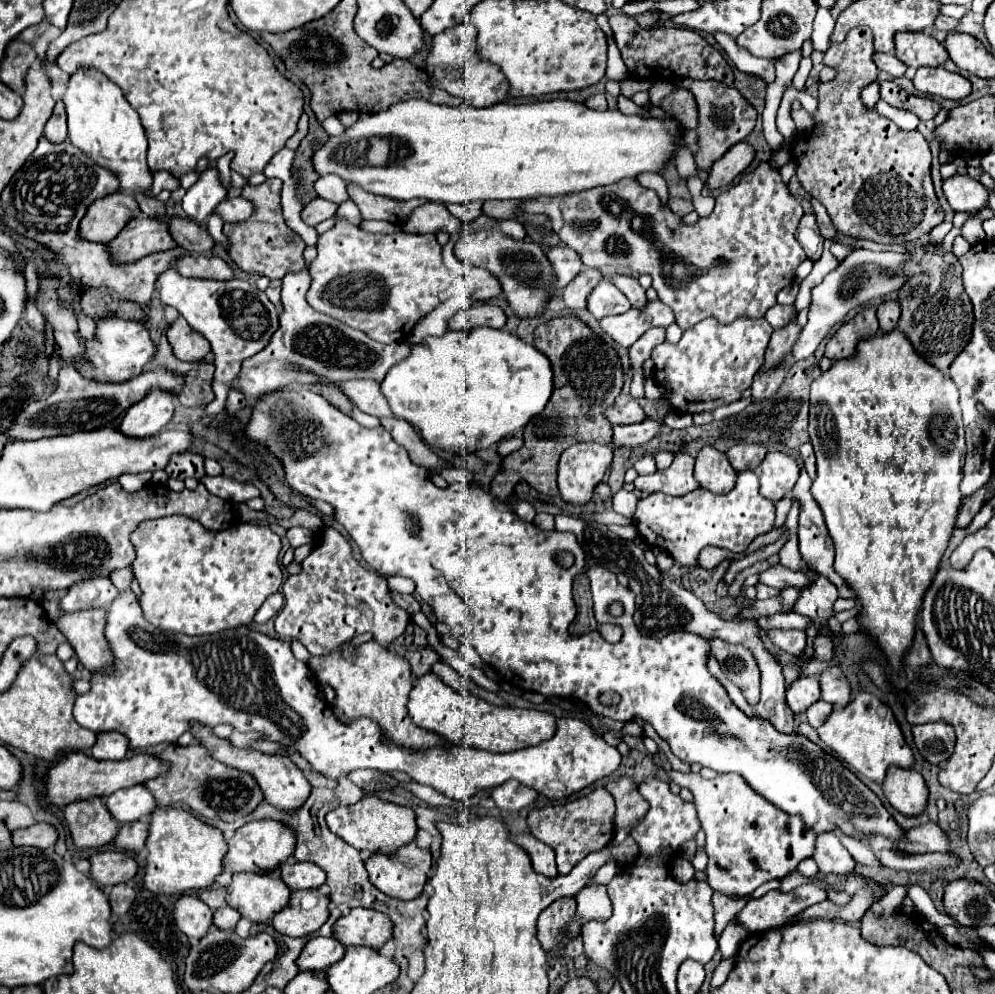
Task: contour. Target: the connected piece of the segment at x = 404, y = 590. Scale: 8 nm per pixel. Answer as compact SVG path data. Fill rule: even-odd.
M395 575L389 577L387 582L390 590L401 594L412 594L415 591L415 583L409 578Z

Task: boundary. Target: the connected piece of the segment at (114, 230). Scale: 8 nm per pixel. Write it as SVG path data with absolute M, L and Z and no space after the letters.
M107 195L87 207L83 223L79 223L79 237L91 239L93 243L109 243L119 235L127 221L139 213L139 205L131 195Z

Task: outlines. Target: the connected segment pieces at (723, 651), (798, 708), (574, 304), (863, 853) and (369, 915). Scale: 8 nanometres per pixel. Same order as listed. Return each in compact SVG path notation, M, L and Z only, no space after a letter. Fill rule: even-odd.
M709 639L711 653L717 657L721 669L725 671L727 679L733 681L749 701L749 705L759 703L759 667L745 647L739 645L729 645L727 641L719 639Z
M799 677L791 687L787 687L787 705L793 713L803 713L815 701L821 699L819 681L815 677Z
M583 269L565 289L563 289L563 301L569 311L581 311L587 309L587 295L595 289L595 285L601 281L601 273L597 269Z
M839 833L839 837L841 837L841 843L847 847L847 851L853 855L853 859L857 863L863 863L863 865L869 865L869 867L883 867L881 861L877 859L877 855L871 851L871 847L865 847L865 843L859 843L859 841L845 837L841 833Z
M357 907L335 921L333 937L343 945L369 945L381 949L383 943L393 937L391 919L381 911Z

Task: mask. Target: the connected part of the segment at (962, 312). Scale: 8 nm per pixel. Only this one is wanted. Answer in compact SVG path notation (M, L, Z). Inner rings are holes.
M923 255L923 267L927 269L925 275L913 275L907 283L899 289L899 303L901 303L901 319L897 329L907 335L915 351L939 371L949 369L955 361L955 355L967 347L971 341L973 331L973 307L963 291L961 281L961 263L955 255Z

